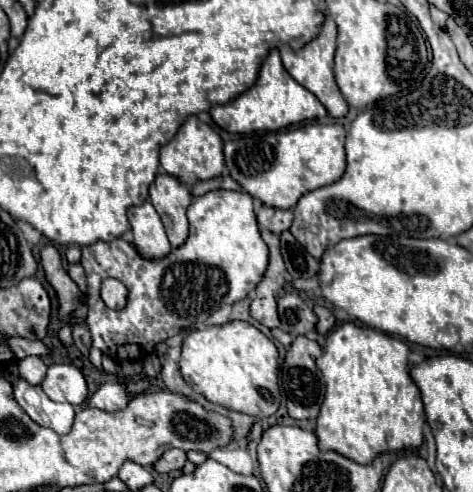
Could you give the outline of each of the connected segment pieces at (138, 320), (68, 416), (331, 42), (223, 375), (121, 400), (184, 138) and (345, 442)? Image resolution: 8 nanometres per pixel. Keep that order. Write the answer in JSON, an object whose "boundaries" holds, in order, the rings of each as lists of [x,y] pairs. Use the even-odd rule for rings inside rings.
{"boundaries":[[[[210,191],[202,197],[196,197],[192,205],[188,207],[188,221],[190,221],[190,237],[188,241],[174,249],[168,257],[162,261],[148,261],[138,255],[132,243],[126,243],[122,239],[114,241],[98,241],[94,245],[82,247],[82,267],[86,267],[88,277],[88,327],[92,333],[92,345],[98,347],[104,355],[110,355],[114,361],[132,359],[138,357],[140,351],[150,353],[156,343],[166,341],[166,337],[172,337],[188,327],[202,325],[216,309],[224,305],[232,305],[236,301],[242,301],[248,297],[250,291],[256,289],[256,283],[264,277],[264,271],[268,267],[268,247],[262,241],[252,197],[244,191]],[[106,277],[114,277],[122,281],[128,287],[128,305],[122,311],[108,309],[100,299],[100,283]]],[[[24,379],[14,383],[14,399],[34,423],[50,427],[56,433],[68,433],[74,423],[76,411],[70,403],[52,401],[38,385],[30,385]]],[[[326,13],[326,21],[324,21],[320,35],[316,39],[312,39],[310,43],[306,43],[300,51],[292,51],[288,45],[280,47],[284,69],[298,83],[304,83],[304,87],[308,87],[308,91],[312,91],[320,99],[320,103],[324,103],[324,107],[328,107],[328,113],[338,119],[348,113],[348,103],[342,97],[340,89],[334,81],[334,51],[336,51],[336,23],[328,13]]],[[[228,321],[192,331],[182,343],[180,371],[196,393],[232,411],[264,419],[280,407],[278,349],[262,331],[246,321]]],[[[110,381],[104,383],[98,391],[94,391],[88,403],[90,407],[98,407],[102,411],[118,411],[128,405],[128,395],[118,381]]],[[[188,117],[188,121],[178,129],[174,139],[160,149],[160,165],[168,175],[176,175],[184,185],[194,185],[198,181],[220,177],[224,171],[222,139],[206,123],[200,123],[198,117]]],[[[344,323],[334,329],[326,339],[326,349],[316,365],[326,379],[326,397],[318,415],[318,447],[322,451],[336,451],[360,465],[372,463],[378,455],[400,453],[406,449],[418,449],[424,443],[424,403],[418,385],[408,373],[408,347],[400,339],[378,333],[370,327],[356,327],[354,323]]]]}

